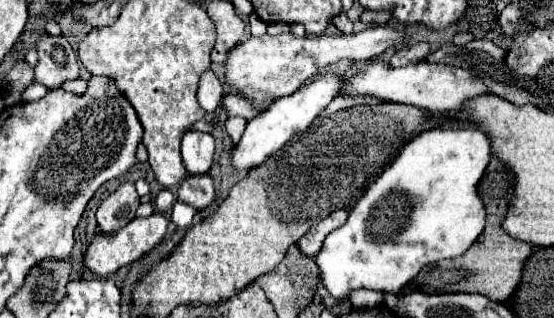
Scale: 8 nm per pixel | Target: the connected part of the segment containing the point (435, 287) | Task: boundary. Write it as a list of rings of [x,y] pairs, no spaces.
[[[491,162],[485,174],[485,182],[493,182],[497,180],[497,188],[493,184],[493,188],[489,188],[491,184],[487,184],[487,194],[485,194],[485,210],[489,214],[489,222],[481,234],[481,238],[477,242],[473,242],[473,246],[455,260],[443,260],[441,268],[439,264],[431,264],[425,266],[425,270],[421,270],[421,274],[417,274],[417,278],[413,280],[413,288],[425,294],[445,294],[445,292],[477,292],[477,294],[485,294],[487,298],[495,300],[495,302],[503,302],[507,300],[513,290],[517,288],[519,280],[521,280],[521,270],[523,264],[527,260],[527,256],[531,254],[531,244],[521,242],[511,238],[507,232],[503,232],[501,228],[501,220],[505,218],[507,206],[513,198],[513,172],[507,170],[507,166],[503,166],[501,162]]]

